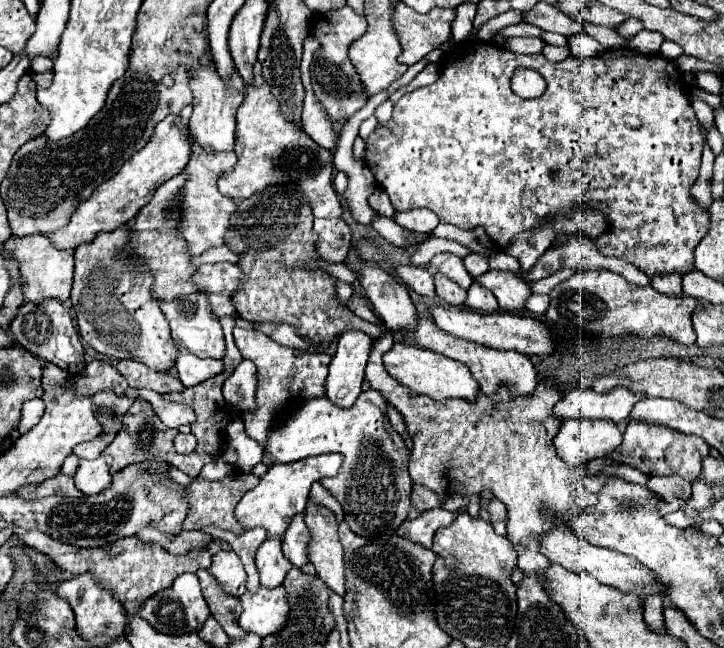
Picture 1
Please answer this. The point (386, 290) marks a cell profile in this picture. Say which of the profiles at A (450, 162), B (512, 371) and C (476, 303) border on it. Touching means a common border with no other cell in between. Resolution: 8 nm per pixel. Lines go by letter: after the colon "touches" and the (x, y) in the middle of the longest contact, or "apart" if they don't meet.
A: apart
B: touches (415, 326)
C: apart

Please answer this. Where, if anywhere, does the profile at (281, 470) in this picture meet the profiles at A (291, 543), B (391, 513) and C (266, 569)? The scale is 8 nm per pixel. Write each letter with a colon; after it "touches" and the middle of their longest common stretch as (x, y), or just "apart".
A: touches (291, 521)
B: touches (314, 455)
C: touches (274, 537)

